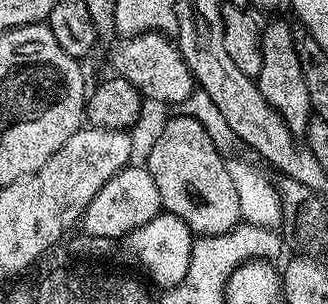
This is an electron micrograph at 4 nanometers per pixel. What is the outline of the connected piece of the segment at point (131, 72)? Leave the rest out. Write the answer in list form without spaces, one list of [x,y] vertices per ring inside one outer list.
[[[147,31],[144,35],[133,35],[122,40],[115,51],[115,67],[118,78],[129,81],[144,100],[156,99],[159,103],[181,105],[196,90],[197,84],[189,65],[184,61],[178,46],[168,36]]]

